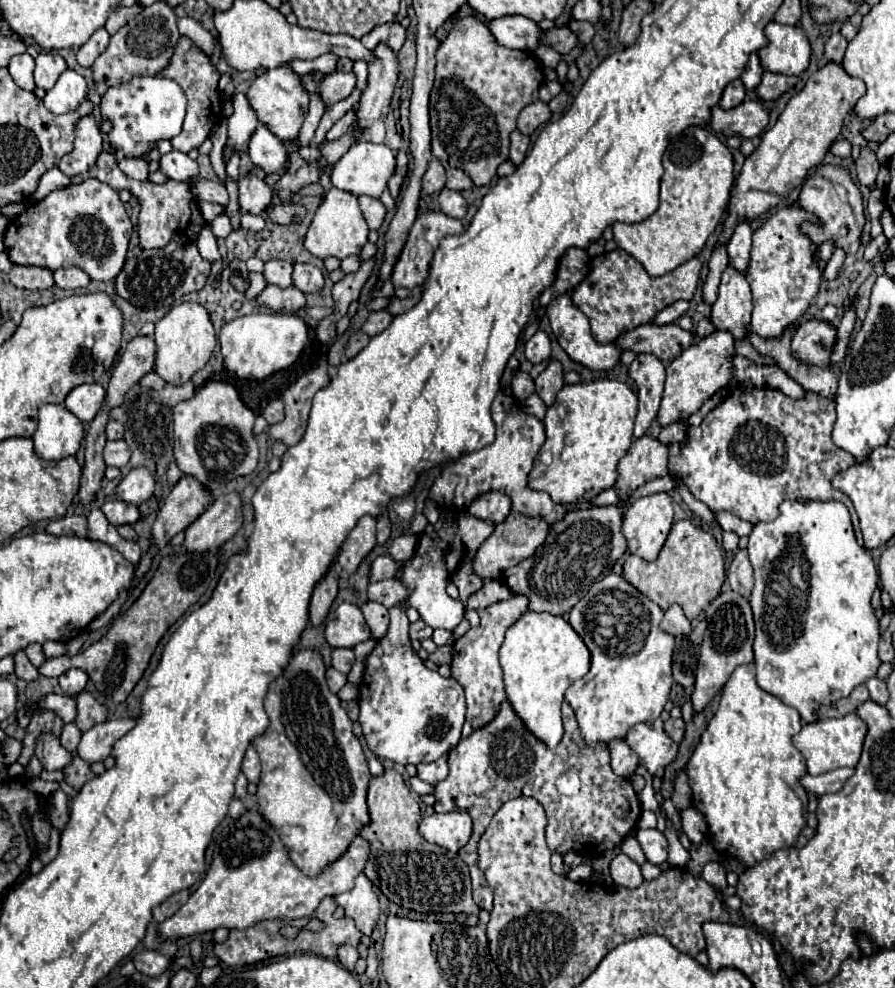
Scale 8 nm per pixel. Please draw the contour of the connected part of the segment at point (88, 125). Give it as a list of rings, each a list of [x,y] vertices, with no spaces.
[[[86,115],[78,121],[74,151],[62,157],[58,169],[68,177],[86,173],[90,167],[94,167],[100,151],[102,151],[102,135],[98,123],[94,115]]]

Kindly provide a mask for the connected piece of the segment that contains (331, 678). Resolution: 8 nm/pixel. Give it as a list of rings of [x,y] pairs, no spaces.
[[[328,667],[326,669],[326,681],[328,681],[328,687],[332,693],[338,693],[344,685],[346,685],[346,675],[336,671],[334,667]]]

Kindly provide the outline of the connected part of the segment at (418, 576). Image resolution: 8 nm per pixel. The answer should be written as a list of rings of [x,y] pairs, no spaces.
[[[440,519],[436,525],[426,525],[418,541],[416,555],[408,561],[408,569],[404,569],[402,581],[404,585],[412,585],[412,595],[408,597],[408,605],[416,607],[422,621],[426,621],[432,629],[440,629],[440,627],[454,629],[464,617],[464,605],[446,593],[446,583],[460,567],[464,553],[466,549],[458,537],[456,523]]]

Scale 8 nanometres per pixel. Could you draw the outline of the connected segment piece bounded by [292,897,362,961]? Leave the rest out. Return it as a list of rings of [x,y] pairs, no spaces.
[[[324,897],[320,901],[320,905],[312,917],[318,917],[320,921],[324,921],[326,927],[316,933],[304,929],[306,923],[310,921],[310,917],[296,919],[292,925],[298,927],[300,931],[298,931],[296,939],[292,941],[292,951],[312,951],[318,957],[326,957],[326,959],[336,961],[340,945],[350,943],[352,947],[356,947],[360,943],[362,933],[356,929],[354,921],[350,917],[336,919],[334,909],[336,909],[336,903],[332,901],[332,897]]]

